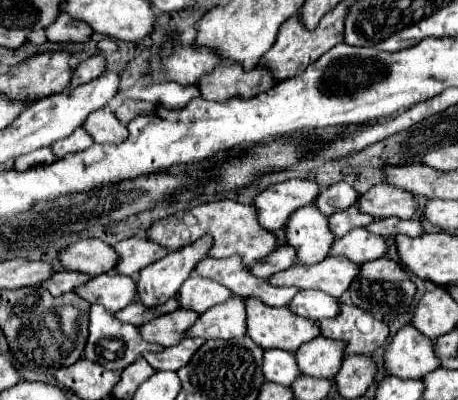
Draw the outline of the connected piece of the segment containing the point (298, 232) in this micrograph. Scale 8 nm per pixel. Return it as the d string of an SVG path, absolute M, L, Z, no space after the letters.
M314 204L296 210L284 226L286 244L296 250L298 264L318 264L328 256L334 234L328 230L328 218Z

